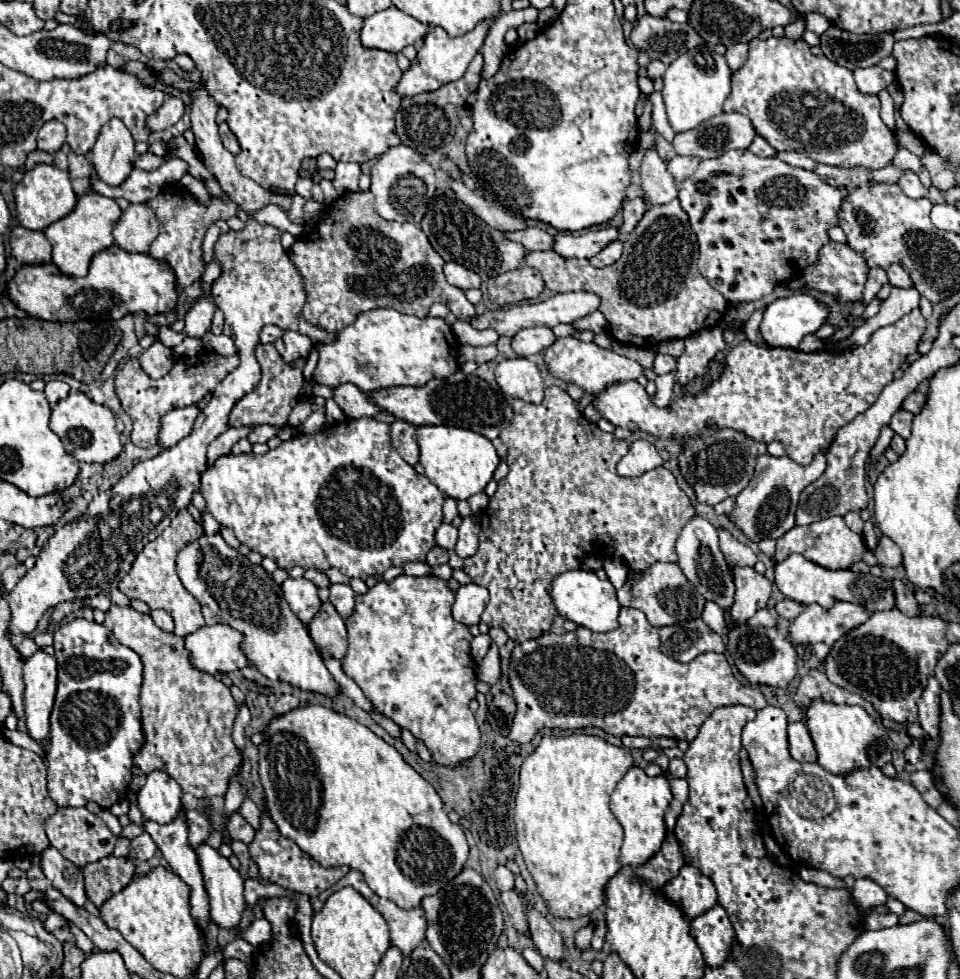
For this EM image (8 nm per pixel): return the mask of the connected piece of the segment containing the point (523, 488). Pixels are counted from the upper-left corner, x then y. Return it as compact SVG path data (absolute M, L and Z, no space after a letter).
M548 387L546 393L544 393L544 401L542 405L532 405L532 403L526 403L526 401L520 401L516 399L512 403L512 409L514 409L514 417L512 421L500 431L500 439L502 443L506 445L508 449L508 457L506 457L506 463L510 467L506 479L502 479L498 483L498 491L490 497L490 503L486 507L486 511L482 513L484 521L486 521L486 527L482 527L480 531L480 547L474 555L466 557L464 559L464 571L468 573L468 577L472 579L472 583L478 583L478 585L484 585L488 591L490 591L490 601L482 613L482 623L486 623L488 627L500 627L508 633L508 637L512 637L512 641L516 643L522 643L522 641L528 641L532 637L540 637L540 633L546 633L550 627L552 627L552 621L556 617L556 607L554 607L554 601L552 601L552 595L550 595L550 587L552 587L552 579L564 571L572 571L572 569L580 569L580 563L584 557L588 555L598 555L598 557L610 557L614 561L622 561L626 567L634 569L634 571L644 571L648 569L650 565L658 563L658 561L676 561L676 551L674 551L674 543L676 543L676 537L680 535L680 529L696 515L696 509L692 505L692 501L688 499L688 495L680 489L676 477L664 469L664 467L656 467L640 477L634 477L634 479L628 479L628 477L620 477L616 473L616 463L628 453L628 443L622 441L622 439L616 439L612 433L604 433L596 423L588 421L580 409L578 409L578 403L560 387Z

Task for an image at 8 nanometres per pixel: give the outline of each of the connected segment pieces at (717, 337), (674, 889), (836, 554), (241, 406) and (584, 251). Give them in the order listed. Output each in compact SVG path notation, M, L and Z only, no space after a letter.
M720 327L700 329L694 335L686 337L684 343L686 351L678 359L678 369L676 369L676 381L680 385L686 385L690 379L702 375L708 363L714 359L714 355L726 349L726 341L722 337Z
M684 865L674 879L660 887L660 895L676 903L686 919L694 919L716 905L716 889L712 881L692 865Z
M826 517L818 523L804 525L804 527L792 527L788 533L784 533L776 541L776 561L788 559L792 553L800 553L810 561L816 561L818 565L824 565L826 569L850 569L852 563L862 559L864 553L862 537L854 531L850 531L842 517Z
M258 345L256 347L256 359L262 367L262 379L260 385L244 395L236 407L230 413L230 427L242 427L242 425L284 425L290 411L294 409L294 405L300 401L300 387L304 383L304 375L302 375L302 367L304 367L304 359L296 361L294 365L284 363L284 359L276 353L274 345Z
M618 227L606 229L583 229L576 232L559 232L556 235L554 251L562 257L590 259L600 253L608 243L620 239Z

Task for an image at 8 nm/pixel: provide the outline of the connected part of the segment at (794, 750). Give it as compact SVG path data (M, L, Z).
M790 723L788 725L788 743L790 743L790 755L804 763L804 761L816 761L816 749L812 743L812 737L804 723Z

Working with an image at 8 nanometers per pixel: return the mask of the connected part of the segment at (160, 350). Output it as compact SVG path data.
M156 341L152 347L142 351L140 365L152 379L164 377L174 365L174 353L172 353L172 349L168 349L160 341Z

